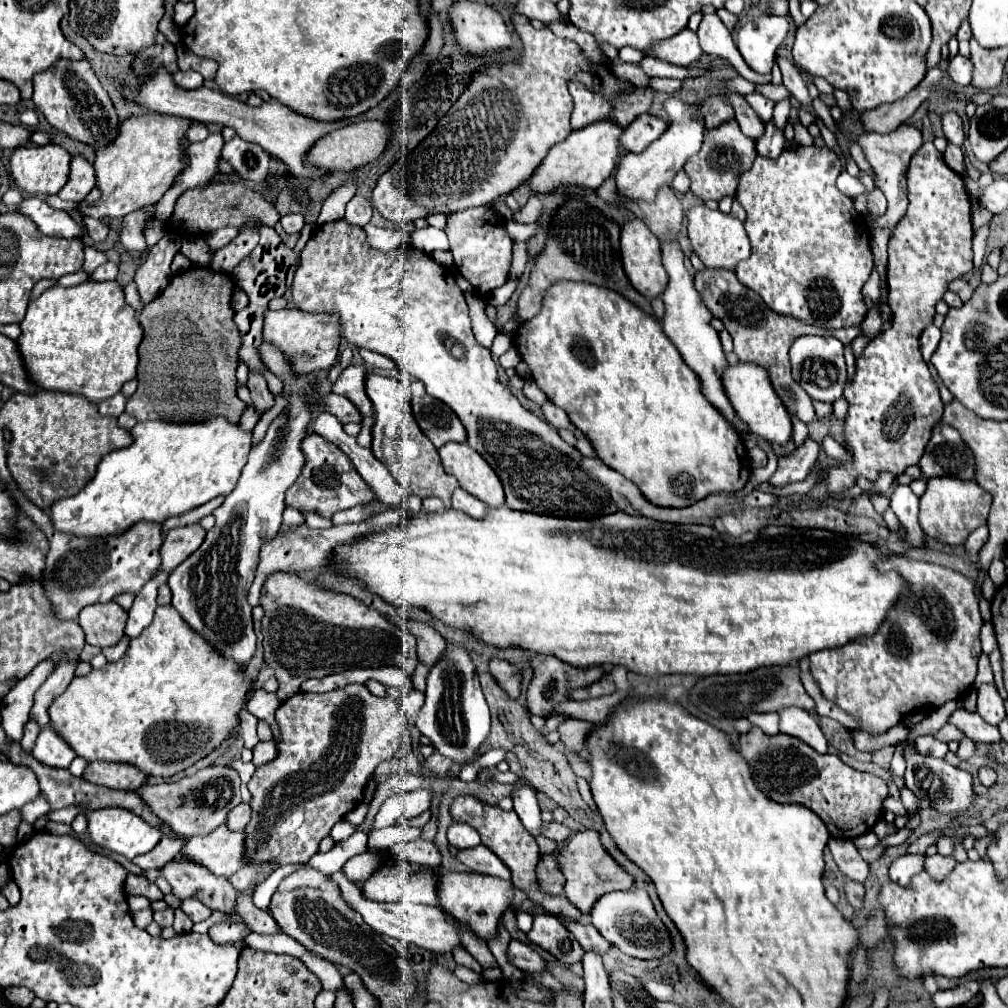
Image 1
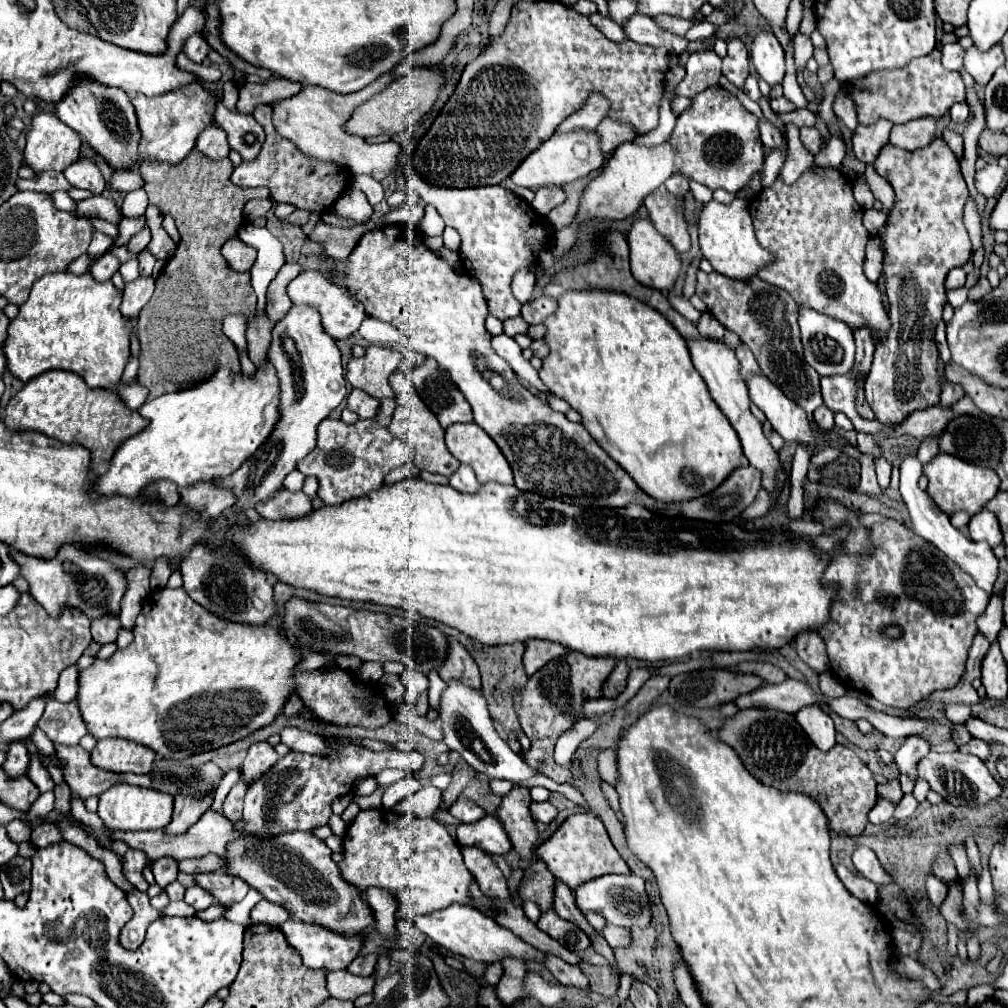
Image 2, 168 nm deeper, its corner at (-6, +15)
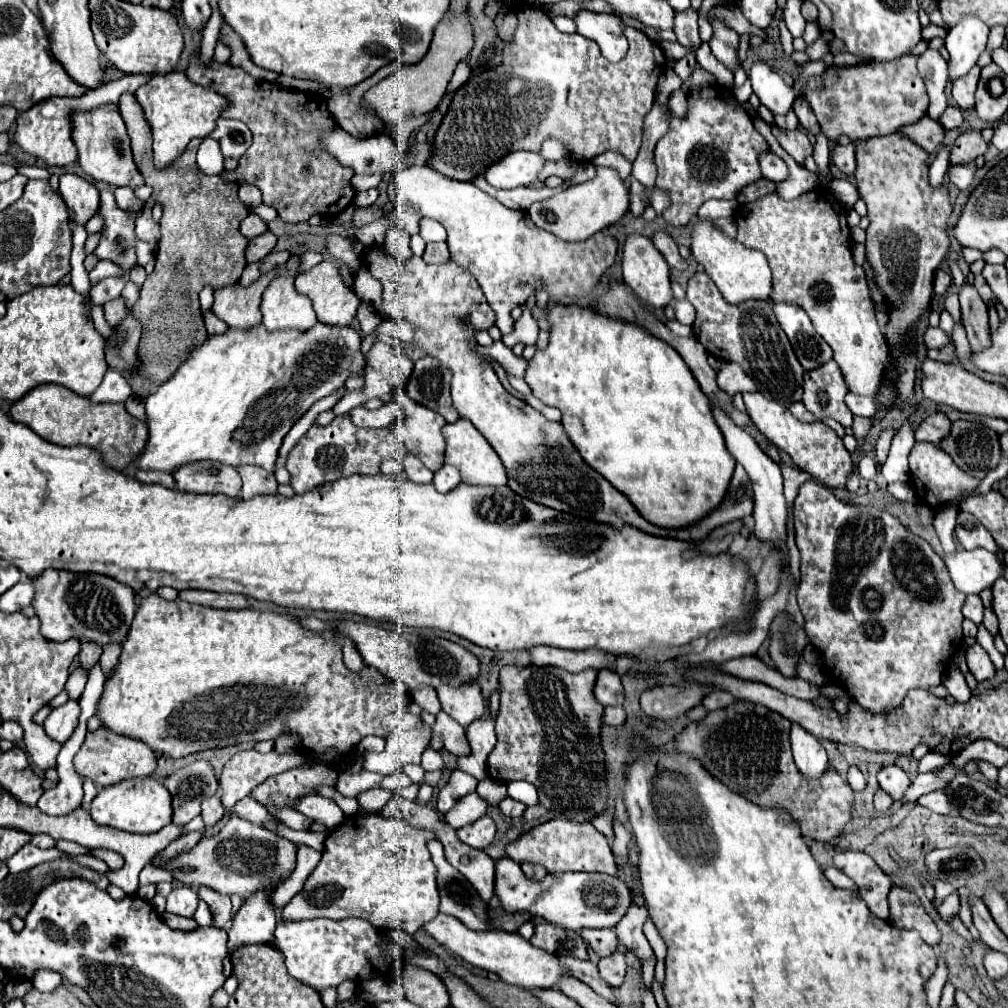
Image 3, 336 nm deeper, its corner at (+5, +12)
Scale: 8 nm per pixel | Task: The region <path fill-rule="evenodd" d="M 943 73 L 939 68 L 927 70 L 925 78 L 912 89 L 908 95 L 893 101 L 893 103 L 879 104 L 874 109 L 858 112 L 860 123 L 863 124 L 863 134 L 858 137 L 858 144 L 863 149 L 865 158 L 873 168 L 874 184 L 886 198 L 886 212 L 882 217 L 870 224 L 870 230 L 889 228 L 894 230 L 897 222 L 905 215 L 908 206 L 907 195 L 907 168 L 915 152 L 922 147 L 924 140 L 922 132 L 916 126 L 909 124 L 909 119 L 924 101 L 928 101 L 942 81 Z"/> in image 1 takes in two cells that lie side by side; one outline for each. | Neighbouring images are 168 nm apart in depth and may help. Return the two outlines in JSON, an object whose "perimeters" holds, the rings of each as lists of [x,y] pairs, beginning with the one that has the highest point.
{"perimeters":[[[[939,68],[927,70],[925,78],[908,95],[893,101],[879,104],[874,109],[858,112],[864,132],[889,134],[896,131],[902,123],[908,122],[917,108],[928,101],[942,81],[943,73]]],[[[905,122],[902,123],[900,127],[897,127],[896,131],[892,131],[889,134],[863,132],[863,134],[858,137],[858,144],[863,149],[865,158],[871,165],[871,168],[873,168],[874,176],[876,176],[874,184],[876,188],[879,188],[883,192],[887,204],[885,214],[875,219],[875,221],[872,221],[870,230],[882,228],[894,230],[895,226],[897,226],[897,222],[899,222],[907,212],[908,195],[906,173],[913,155],[915,155],[915,152],[917,152],[924,143],[921,133],[918,127]]]]}

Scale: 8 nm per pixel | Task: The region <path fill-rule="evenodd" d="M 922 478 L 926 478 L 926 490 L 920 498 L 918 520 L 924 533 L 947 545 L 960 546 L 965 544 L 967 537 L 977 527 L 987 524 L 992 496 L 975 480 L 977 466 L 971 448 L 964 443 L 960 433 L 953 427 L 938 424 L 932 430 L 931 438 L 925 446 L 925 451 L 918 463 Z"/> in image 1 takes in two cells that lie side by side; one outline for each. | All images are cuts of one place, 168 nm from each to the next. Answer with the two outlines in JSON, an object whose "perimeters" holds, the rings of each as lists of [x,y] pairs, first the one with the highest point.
{"perimeters":[[[[938,424],[918,463],[922,478],[956,477],[975,480],[977,466],[971,448],[953,427]]],[[[933,477],[926,480],[926,490],[920,498],[918,520],[924,533],[947,545],[965,544],[977,527],[987,524],[992,496],[976,480],[956,477]]]]}

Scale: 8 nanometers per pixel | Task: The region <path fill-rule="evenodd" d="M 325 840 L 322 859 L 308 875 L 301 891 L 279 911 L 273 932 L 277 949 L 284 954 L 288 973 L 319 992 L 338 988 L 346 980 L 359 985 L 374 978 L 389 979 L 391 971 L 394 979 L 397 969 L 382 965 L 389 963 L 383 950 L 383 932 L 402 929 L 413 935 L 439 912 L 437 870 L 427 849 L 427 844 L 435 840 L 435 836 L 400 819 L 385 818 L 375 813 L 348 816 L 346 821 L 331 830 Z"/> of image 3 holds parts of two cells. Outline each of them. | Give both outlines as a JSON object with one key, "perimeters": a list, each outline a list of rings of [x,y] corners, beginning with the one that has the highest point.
{"perimeters":[[[[379,813],[367,816],[355,814],[333,828],[325,840],[324,850],[321,851],[322,859],[308,875],[301,891],[279,911],[279,919],[286,922],[318,918],[341,921],[357,917],[369,921],[383,932],[402,929],[413,935],[436,917],[440,904],[436,883],[437,870],[427,849],[429,841],[435,840],[432,832],[412,827],[400,819],[385,818]]],[[[350,917],[335,921],[318,918],[286,922],[278,918],[273,938],[277,949],[284,954],[289,975],[319,992],[338,988],[346,980],[359,985],[374,978],[389,979],[391,971],[392,979],[396,977],[396,968],[382,965],[389,963],[383,950],[383,931],[365,919]]]]}

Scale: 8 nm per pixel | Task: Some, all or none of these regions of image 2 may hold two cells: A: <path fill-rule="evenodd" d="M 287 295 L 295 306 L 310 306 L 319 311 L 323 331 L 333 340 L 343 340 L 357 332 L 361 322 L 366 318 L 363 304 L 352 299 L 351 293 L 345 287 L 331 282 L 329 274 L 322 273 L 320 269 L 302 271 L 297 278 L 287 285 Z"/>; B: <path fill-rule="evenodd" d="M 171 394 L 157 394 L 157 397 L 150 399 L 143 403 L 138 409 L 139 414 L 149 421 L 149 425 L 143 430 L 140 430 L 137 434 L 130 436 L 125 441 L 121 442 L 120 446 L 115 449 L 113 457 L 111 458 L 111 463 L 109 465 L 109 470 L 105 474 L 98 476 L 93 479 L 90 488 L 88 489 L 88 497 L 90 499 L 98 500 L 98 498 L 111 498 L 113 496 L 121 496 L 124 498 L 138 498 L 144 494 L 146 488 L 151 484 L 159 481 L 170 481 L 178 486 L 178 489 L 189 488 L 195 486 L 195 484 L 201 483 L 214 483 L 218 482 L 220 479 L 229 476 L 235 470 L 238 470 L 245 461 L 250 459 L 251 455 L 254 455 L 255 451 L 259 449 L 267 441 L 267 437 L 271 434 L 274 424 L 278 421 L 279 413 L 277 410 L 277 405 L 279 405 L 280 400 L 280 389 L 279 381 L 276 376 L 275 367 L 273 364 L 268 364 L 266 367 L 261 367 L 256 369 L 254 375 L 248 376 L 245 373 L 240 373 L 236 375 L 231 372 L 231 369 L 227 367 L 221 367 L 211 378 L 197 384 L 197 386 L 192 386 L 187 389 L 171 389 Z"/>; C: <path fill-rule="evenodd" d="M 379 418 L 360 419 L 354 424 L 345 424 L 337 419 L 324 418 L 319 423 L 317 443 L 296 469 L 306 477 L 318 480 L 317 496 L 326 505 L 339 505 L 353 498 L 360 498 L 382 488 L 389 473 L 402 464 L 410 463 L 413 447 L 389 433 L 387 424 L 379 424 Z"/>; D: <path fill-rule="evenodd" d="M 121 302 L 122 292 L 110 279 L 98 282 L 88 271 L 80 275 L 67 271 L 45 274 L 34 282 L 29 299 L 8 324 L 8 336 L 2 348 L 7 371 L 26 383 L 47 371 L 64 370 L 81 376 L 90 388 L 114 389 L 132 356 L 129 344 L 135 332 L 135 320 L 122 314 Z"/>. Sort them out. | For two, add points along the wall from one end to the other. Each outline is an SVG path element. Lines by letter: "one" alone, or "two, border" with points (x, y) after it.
A: one
B: one
C: one
D: one

